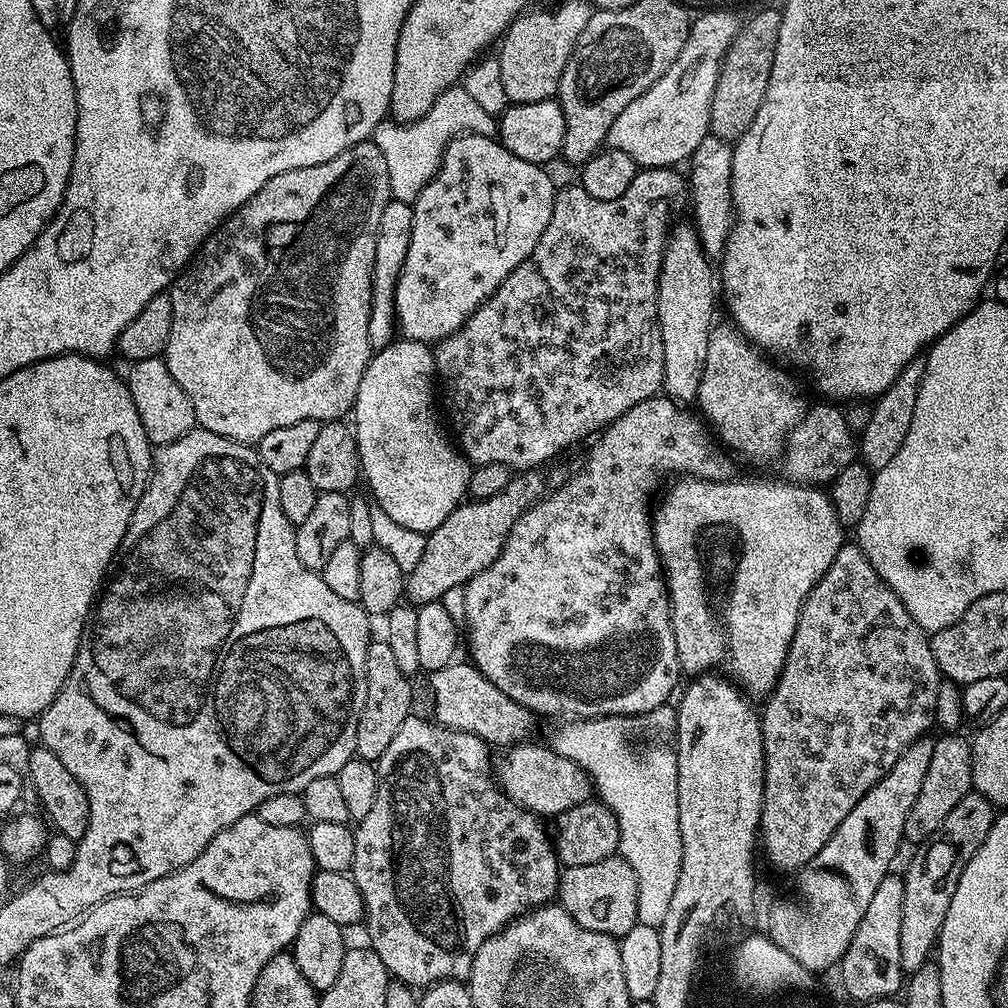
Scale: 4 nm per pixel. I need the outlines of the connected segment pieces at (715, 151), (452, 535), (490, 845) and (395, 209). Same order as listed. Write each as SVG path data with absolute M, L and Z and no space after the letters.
M710 134L702 138L698 150L694 150L692 159L686 164L686 184L693 200L691 219L700 236L704 253L709 258L724 255L724 247L732 229L732 150L733 145L729 141Z
M540 470L521 471L513 475L503 492L485 500L472 498L461 502L450 518L442 522L442 526L427 533L422 558L418 558L418 566L407 573L404 582L407 599L416 606L435 600L443 601L448 592L463 589L474 578L474 574L486 570L486 566L490 566L490 562L502 554L510 530L514 530L514 522L518 522L523 512L545 495L542 473Z
M419 714L408 716L406 722L402 722L398 734L394 734L386 754L382 754L376 764L378 798L374 798L370 814L366 814L366 818L362 818L355 825L354 862L350 873L362 894L363 919L366 925L368 924L367 943L378 954L378 958L382 958L382 966L386 966L389 977L416 990L423 990L440 980L467 981L481 946L494 934L502 931L507 924L511 924L516 917L555 901L560 891L562 875L562 865L556 855L553 837L550 832L548 836L547 830L544 829L545 821L535 812L527 812L525 808L519 808L513 800L509 800L494 779L494 756L492 760L491 754L488 753L491 752L490 745L474 734L447 728L444 724L428 720L423 720Z
M389 200L386 210L382 210L382 218L378 218L378 234L374 242L374 270L372 271L372 301L370 302L370 346L373 350L385 348L398 336L396 323L396 287L402 274L402 266L406 262L406 250L410 250L410 234L414 231L414 214L412 205L401 200Z

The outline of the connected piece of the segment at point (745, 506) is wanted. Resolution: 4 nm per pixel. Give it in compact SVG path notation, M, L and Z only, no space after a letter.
M680 478L669 483L672 485L669 486L668 493L661 498L660 509L657 512L655 509L652 522L652 537L656 539L656 549L660 555L660 562L664 565L664 575L668 582L668 597L672 599L672 629L674 630L674 642L678 646L681 673L688 675L689 672L689 677L695 678L701 674L719 670L727 679L739 685L745 693L751 694L753 697L760 696L759 698L767 697L768 693L776 687L778 678L784 669L786 654L790 650L790 642L794 638L794 630L798 626L798 614L802 610L810 590L820 581L822 574L826 574L826 570L830 570L830 562L834 562L834 558L838 558L838 550L846 542L846 536L844 536L846 525L836 513L831 495L823 487L780 480Z

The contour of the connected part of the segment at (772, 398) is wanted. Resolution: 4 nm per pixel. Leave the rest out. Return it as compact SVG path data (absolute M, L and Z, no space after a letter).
M731 323L713 327L710 346L706 346L706 370L702 370L698 405L725 449L741 452L752 460L772 460L781 455L788 433L806 415L804 396L793 373L783 370L788 371L748 343Z

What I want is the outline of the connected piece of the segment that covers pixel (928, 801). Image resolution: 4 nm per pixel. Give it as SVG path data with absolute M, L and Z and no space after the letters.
M944 734L944 737L936 740L926 779L922 781L922 790L918 790L918 798L914 798L914 806L910 806L910 814L906 814L904 840L912 843L912 846L919 846L928 840L930 834L934 834L934 830L938 830L938 826L946 822L946 814L950 814L950 810L954 810L954 806L958 806L958 802L962 802L962 798L966 798L966 794L973 791L972 745L967 739L964 741L962 737L956 735L960 734Z

